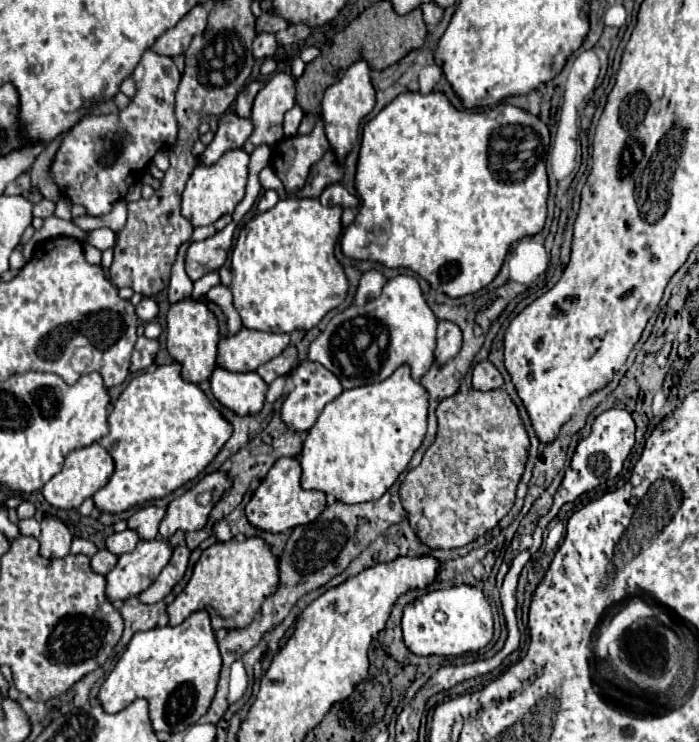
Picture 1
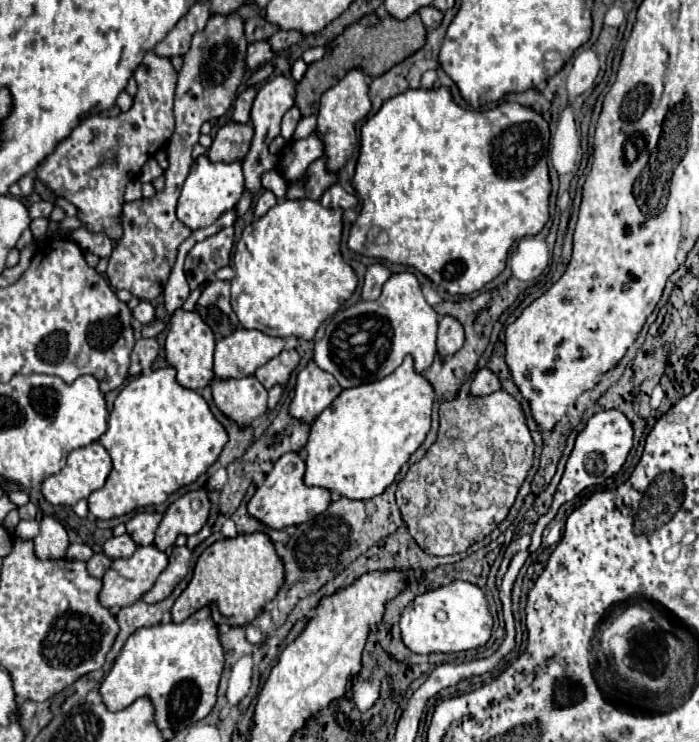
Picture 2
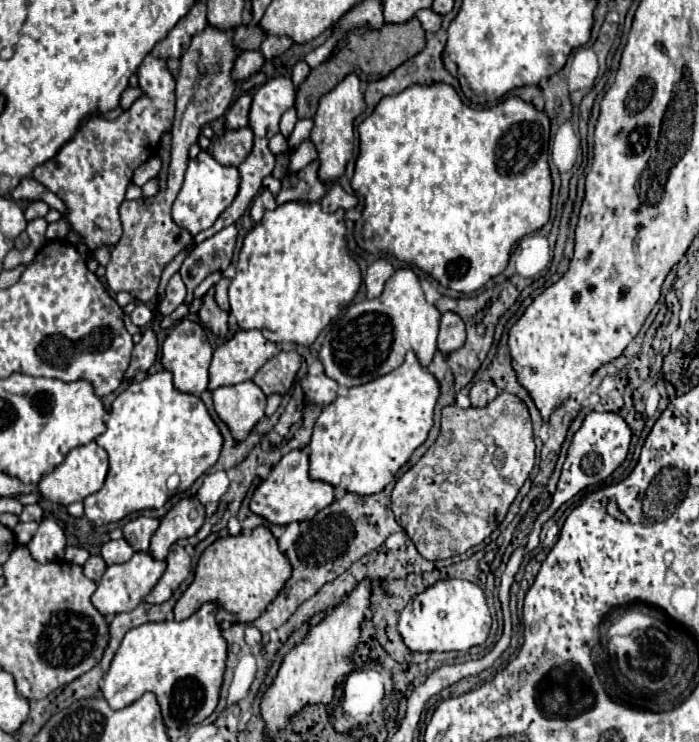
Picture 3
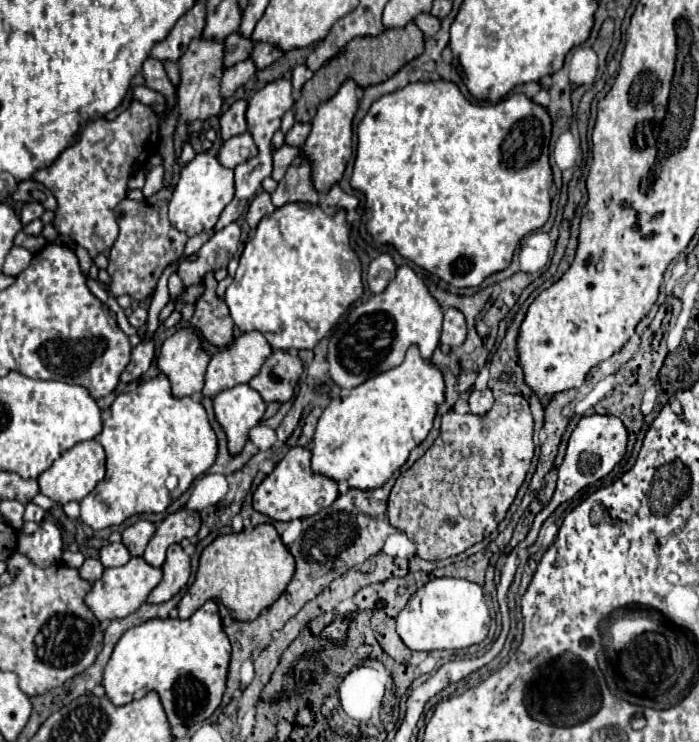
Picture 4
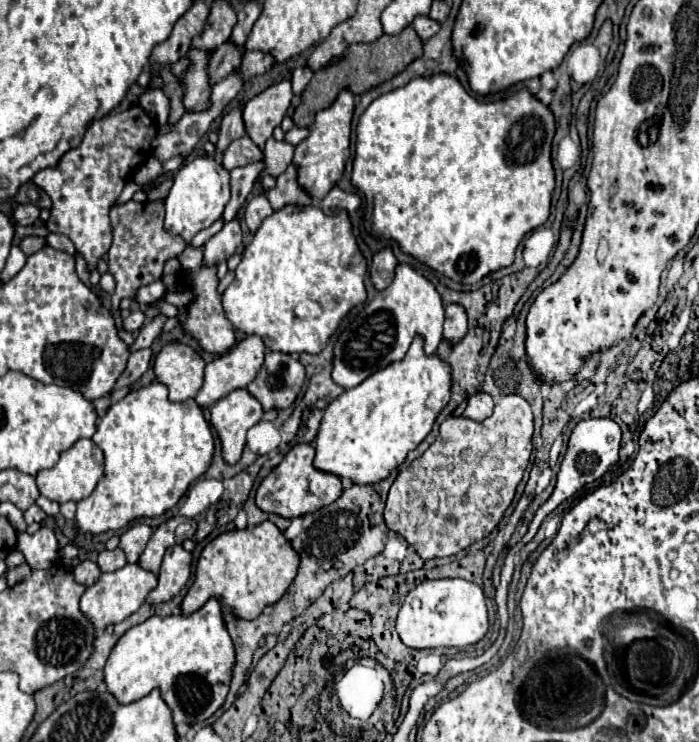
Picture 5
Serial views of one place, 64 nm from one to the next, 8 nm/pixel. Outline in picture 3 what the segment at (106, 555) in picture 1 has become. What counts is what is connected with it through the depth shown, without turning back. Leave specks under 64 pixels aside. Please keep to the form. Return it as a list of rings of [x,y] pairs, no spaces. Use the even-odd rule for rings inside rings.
[[[90,556],[82,568],[84,568],[84,576],[98,582],[106,570],[106,562],[102,560],[102,556]]]

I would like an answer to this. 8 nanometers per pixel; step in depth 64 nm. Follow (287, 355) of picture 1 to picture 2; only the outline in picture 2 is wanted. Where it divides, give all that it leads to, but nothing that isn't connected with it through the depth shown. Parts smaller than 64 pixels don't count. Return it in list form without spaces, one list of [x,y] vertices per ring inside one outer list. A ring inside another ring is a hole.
[[[284,350],[276,358],[272,358],[270,362],[266,362],[264,366],[260,366],[254,376],[260,380],[260,384],[266,390],[270,390],[276,384],[286,386],[288,380],[290,380],[290,376],[292,376],[292,372],[298,366],[298,362],[300,362],[300,356],[298,356],[296,350]]]

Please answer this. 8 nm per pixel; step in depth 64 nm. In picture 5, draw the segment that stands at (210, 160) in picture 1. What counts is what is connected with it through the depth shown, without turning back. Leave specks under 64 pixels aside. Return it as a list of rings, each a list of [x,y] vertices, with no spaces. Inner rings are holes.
[[[242,136],[228,146],[228,150],[222,156],[222,164],[226,170],[234,170],[252,162],[260,162],[262,158],[264,158],[262,150],[248,136]]]

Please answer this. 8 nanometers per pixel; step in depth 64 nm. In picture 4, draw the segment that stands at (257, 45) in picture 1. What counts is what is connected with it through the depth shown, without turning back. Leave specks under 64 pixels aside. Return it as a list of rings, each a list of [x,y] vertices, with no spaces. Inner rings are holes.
[[[244,60],[232,68],[228,68],[224,72],[224,80],[220,82],[220,96],[224,96],[224,100],[228,100],[242,84],[246,84],[252,76],[254,76],[256,68],[250,60]]]

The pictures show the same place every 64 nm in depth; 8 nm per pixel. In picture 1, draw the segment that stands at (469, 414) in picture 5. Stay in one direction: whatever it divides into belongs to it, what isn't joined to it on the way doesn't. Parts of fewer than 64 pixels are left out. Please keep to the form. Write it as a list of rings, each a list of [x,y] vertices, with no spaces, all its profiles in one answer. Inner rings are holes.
[[[488,360],[474,366],[474,370],[472,370],[472,388],[474,390],[488,392],[488,390],[496,390],[502,386],[504,386],[502,374]]]

